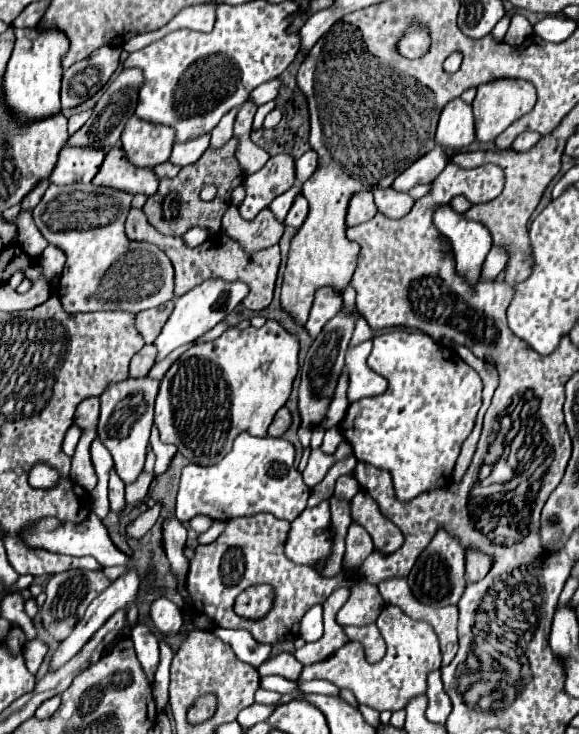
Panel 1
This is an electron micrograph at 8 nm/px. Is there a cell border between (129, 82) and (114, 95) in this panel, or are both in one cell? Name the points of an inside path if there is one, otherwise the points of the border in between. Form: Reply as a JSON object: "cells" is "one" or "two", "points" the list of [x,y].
{"cells":"one","points":[[125,91]]}

